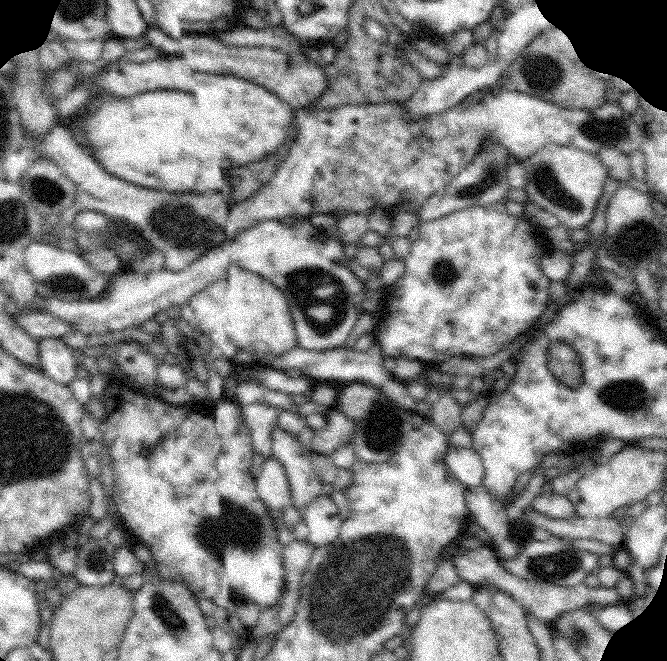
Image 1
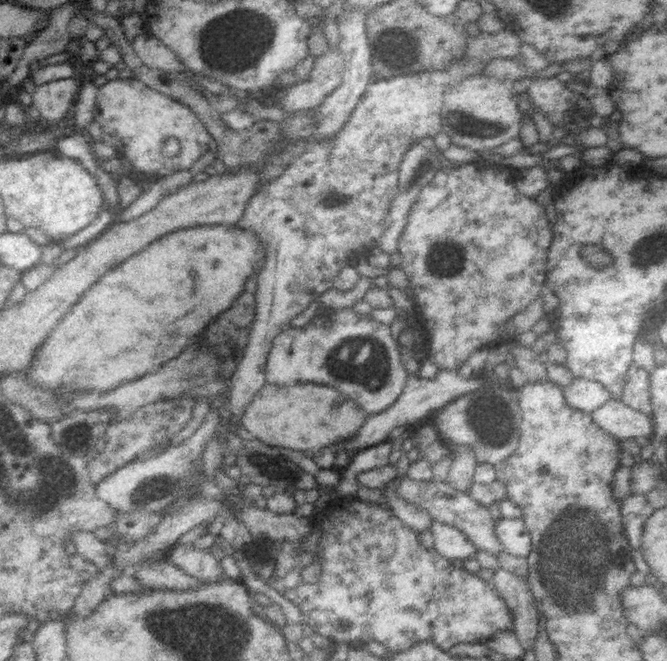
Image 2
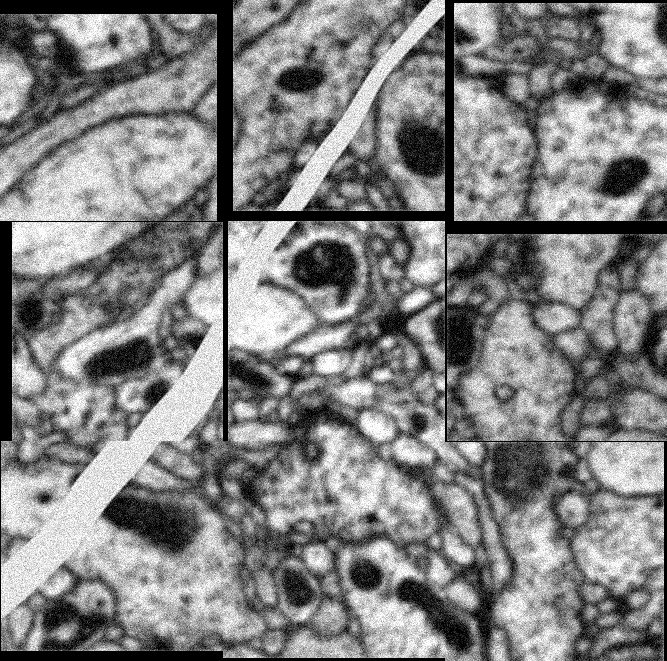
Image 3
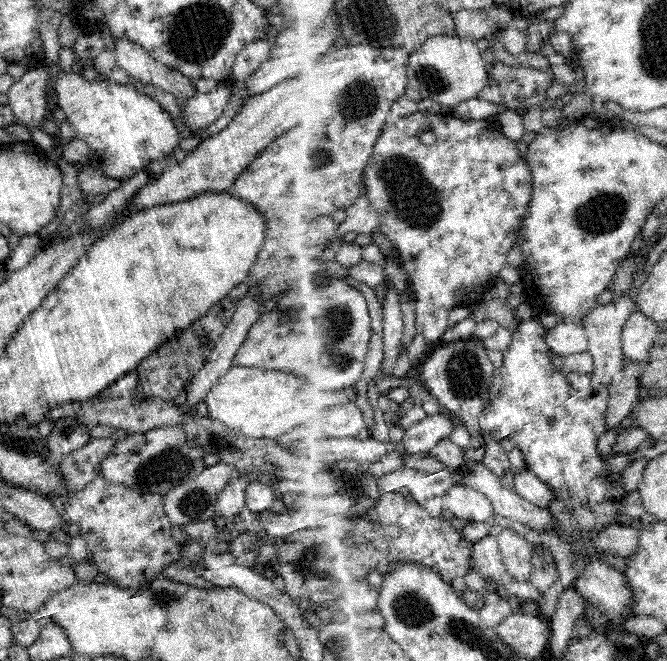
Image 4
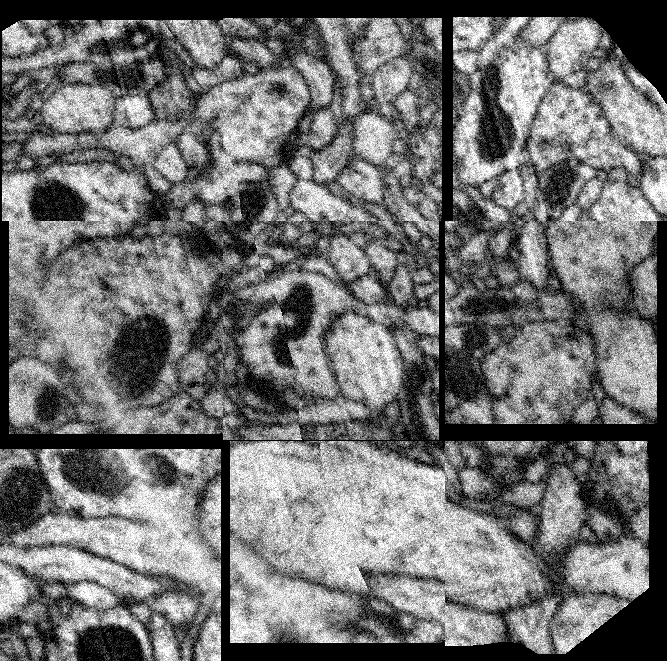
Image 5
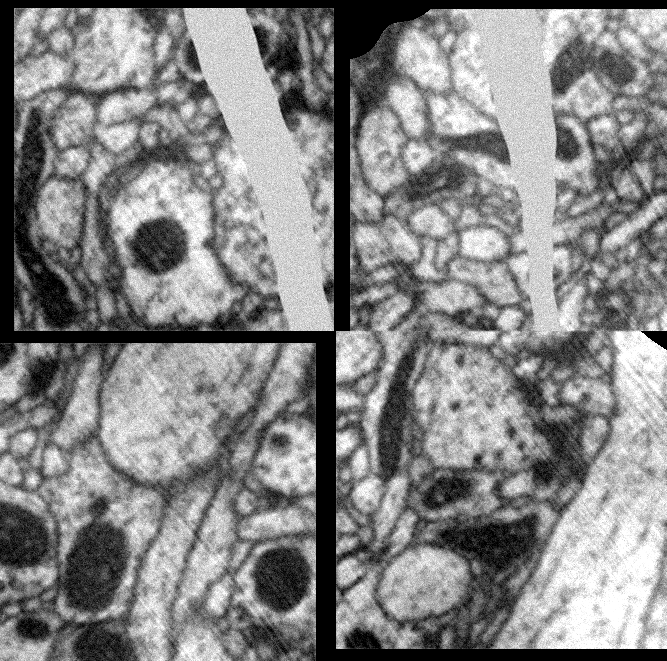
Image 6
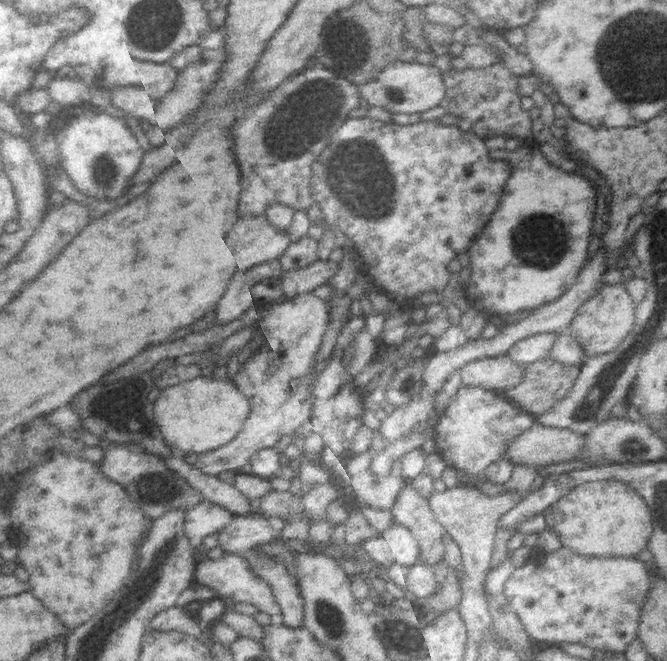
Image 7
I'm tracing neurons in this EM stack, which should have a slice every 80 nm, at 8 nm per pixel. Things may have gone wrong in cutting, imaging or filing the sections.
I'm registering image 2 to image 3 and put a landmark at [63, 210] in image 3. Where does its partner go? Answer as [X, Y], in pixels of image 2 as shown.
[126, 320]

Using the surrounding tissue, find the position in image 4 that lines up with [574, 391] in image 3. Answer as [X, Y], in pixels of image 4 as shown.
[616, 412]

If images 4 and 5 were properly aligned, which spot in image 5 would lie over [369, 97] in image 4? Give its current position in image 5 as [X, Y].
[87, 458]

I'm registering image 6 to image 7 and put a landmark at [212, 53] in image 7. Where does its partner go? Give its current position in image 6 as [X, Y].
[217, 576]

